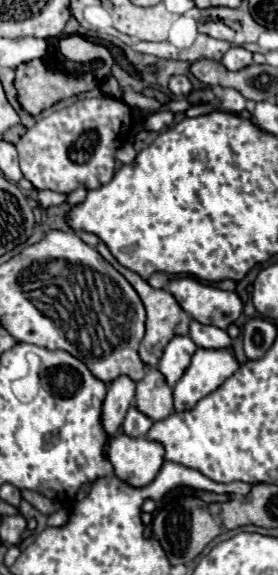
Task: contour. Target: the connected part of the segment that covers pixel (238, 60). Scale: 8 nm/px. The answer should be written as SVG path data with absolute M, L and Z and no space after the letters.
M230 47L230 51L220 61L228 71L240 71L252 63L252 53L244 47Z

